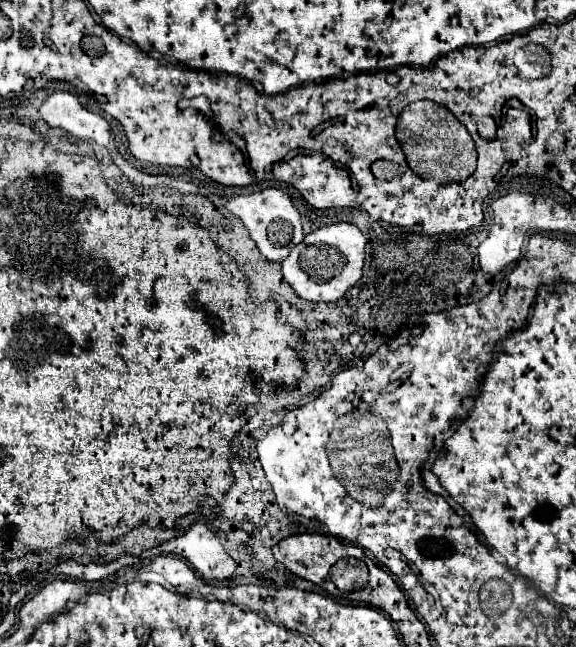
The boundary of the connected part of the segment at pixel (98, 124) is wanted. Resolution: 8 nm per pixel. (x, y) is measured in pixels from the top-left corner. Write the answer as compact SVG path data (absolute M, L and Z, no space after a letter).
M53 92L39 112L51 128L63 128L75 138L95 140L101 146L109 146L111 142L107 120L83 108L69 92Z

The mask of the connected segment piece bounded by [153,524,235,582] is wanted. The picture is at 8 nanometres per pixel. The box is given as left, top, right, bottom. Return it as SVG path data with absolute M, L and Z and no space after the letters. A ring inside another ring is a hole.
M195 524L183 536L153 548L153 556L159 554L173 554L187 560L203 576L205 582L231 578L235 570L233 558L217 542L217 536L203 524Z

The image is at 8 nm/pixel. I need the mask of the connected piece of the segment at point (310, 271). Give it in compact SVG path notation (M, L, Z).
M339 222L309 232L283 260L283 278L293 290L311 302L337 302L361 278L365 262L365 236L353 224Z

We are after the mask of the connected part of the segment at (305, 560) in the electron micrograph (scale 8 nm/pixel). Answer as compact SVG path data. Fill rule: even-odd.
M295 534L281 540L273 548L273 554L291 574L313 584L323 584L329 568L339 558L349 556L349 546L351 544L345 544L333 536Z

